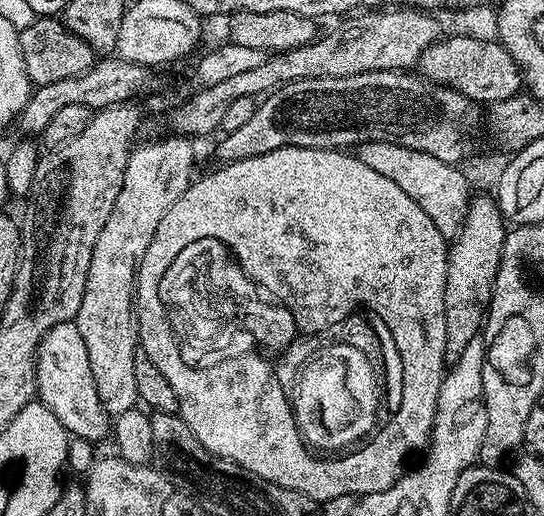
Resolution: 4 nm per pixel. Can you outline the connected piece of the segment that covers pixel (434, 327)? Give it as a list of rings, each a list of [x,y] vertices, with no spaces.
[[[282,147],[257,157],[223,163],[212,175],[200,179],[198,176],[169,205],[153,233],[153,241],[149,241],[149,249],[145,249],[135,284],[139,345],[149,361],[161,369],[173,393],[177,393],[177,413],[209,453],[233,461],[265,481],[293,489],[308,500],[381,493],[405,474],[411,451],[422,452],[431,442],[437,397],[448,362],[445,305],[448,250],[448,236],[433,225],[425,209],[389,177],[369,169],[358,154],[326,147]]]

